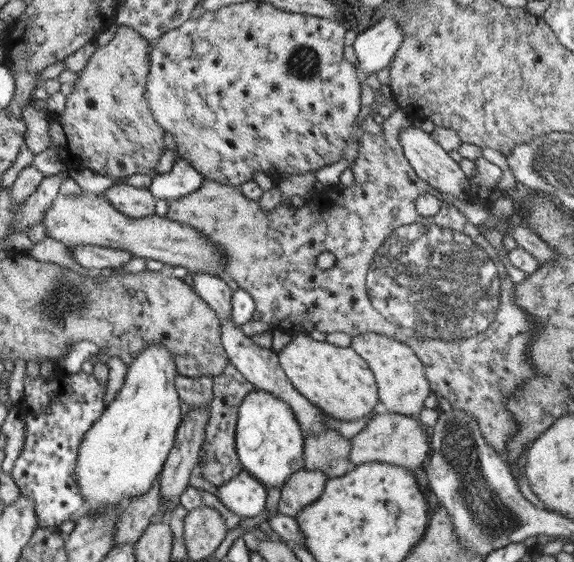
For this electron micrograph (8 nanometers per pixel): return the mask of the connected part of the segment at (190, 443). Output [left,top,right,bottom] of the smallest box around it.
[158,408,209,516]

